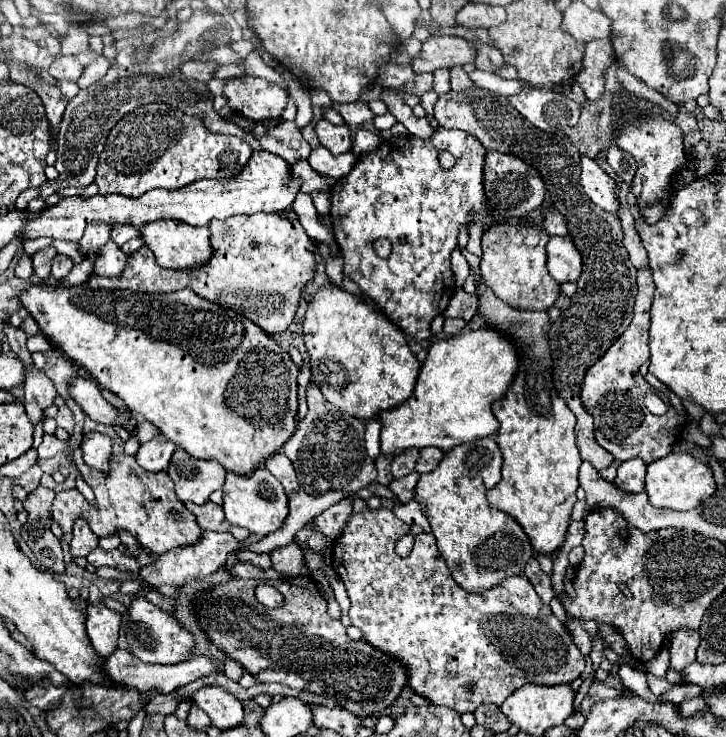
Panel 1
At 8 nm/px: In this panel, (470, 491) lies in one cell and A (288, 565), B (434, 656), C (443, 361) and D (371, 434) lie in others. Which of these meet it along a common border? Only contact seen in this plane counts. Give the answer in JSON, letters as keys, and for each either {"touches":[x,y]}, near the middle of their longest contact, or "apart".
{"A":"apart","B":{"touches":[456,580]},"C":{"touches":[469,441]},"D":"apart"}

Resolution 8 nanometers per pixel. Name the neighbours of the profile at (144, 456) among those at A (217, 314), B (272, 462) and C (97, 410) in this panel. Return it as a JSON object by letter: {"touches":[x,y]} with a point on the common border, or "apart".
{"A":{"touches":[168,439]},"B":"apart","C":"apart"}

